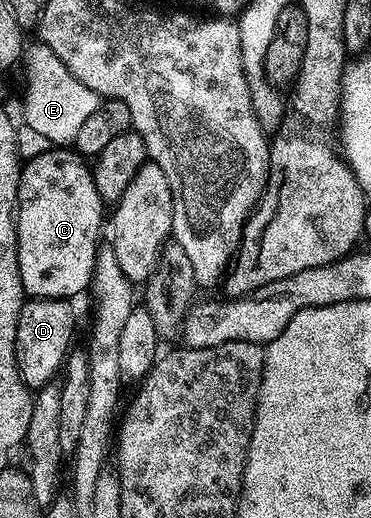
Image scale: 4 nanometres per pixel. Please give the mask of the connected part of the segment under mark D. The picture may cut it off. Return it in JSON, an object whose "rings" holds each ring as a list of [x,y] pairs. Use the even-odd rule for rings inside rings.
{"rings":[[[45,296],[25,299],[18,314],[16,331],[16,365],[25,386],[39,390],[53,379],[52,376],[65,365],[66,357],[73,347],[72,335],[76,332],[76,312],[67,299],[55,300]]]}

